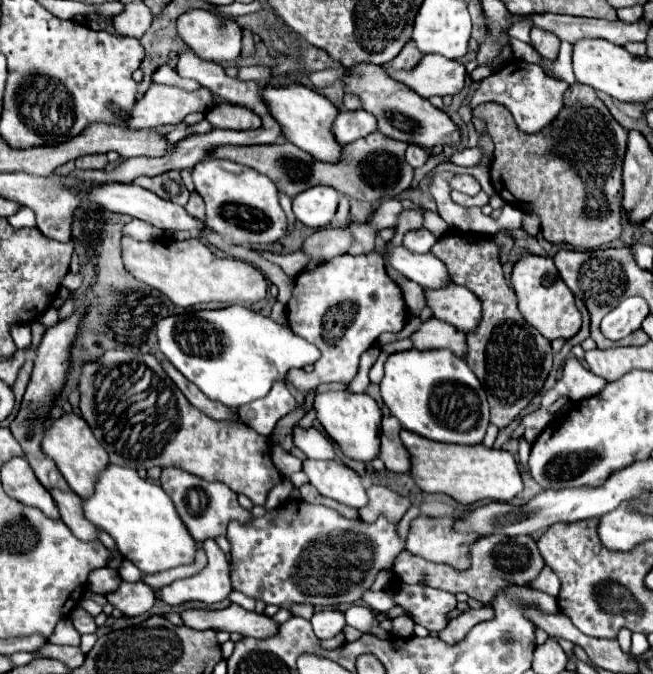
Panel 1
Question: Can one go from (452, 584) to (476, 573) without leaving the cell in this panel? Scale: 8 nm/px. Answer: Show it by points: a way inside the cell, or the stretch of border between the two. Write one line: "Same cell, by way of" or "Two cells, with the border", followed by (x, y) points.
Same cell, by way of (454, 589)

